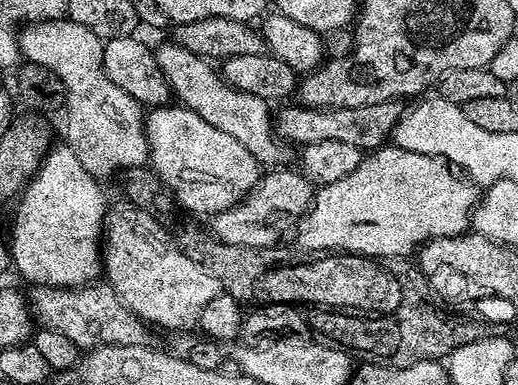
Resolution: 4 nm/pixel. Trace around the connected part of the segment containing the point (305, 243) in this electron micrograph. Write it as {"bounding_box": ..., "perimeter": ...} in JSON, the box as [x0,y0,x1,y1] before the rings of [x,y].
{"bounding_box":[295,143,479,258],"perimeter":[[[386,143],[380,149],[374,149],[368,155],[362,156],[359,167],[341,179],[335,179],[335,183],[320,186],[314,192],[313,203],[309,206],[309,212],[301,218],[295,230],[297,245],[301,249],[323,249],[319,251],[340,251],[342,254],[361,254],[371,257],[399,257],[408,258],[409,252],[416,250],[425,244],[426,241],[434,237],[457,237],[460,233],[466,232],[470,228],[473,209],[477,206],[479,200],[478,186],[474,185],[468,177],[462,175],[448,161],[441,157],[432,157],[431,155],[419,155],[415,151],[401,149],[398,145]]]}

